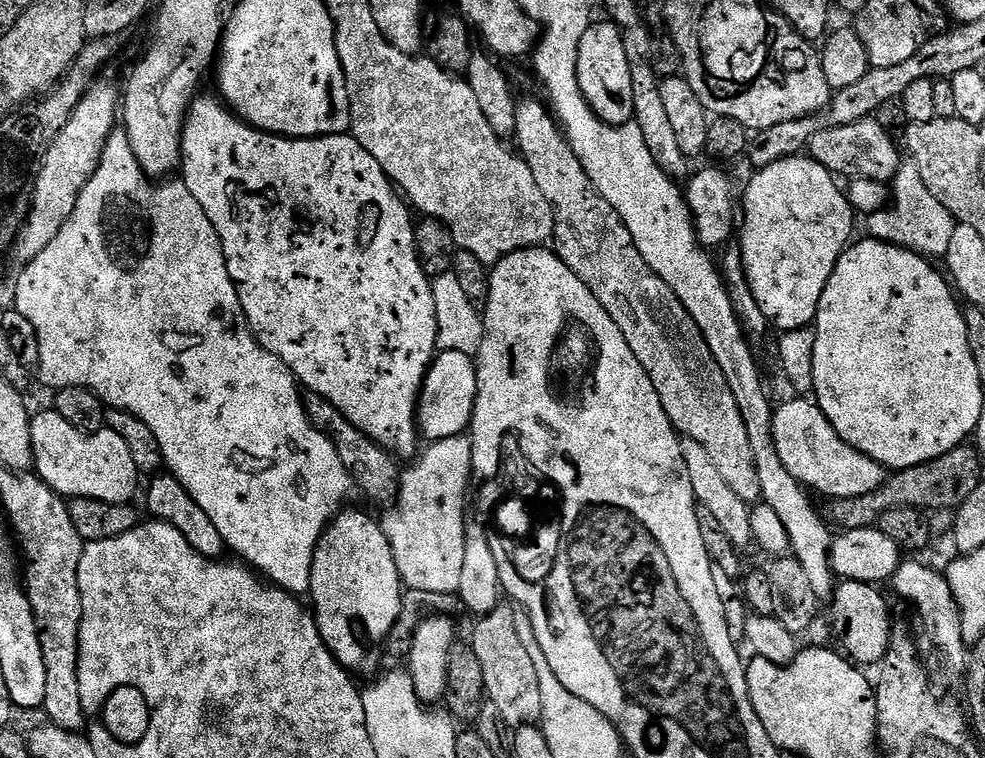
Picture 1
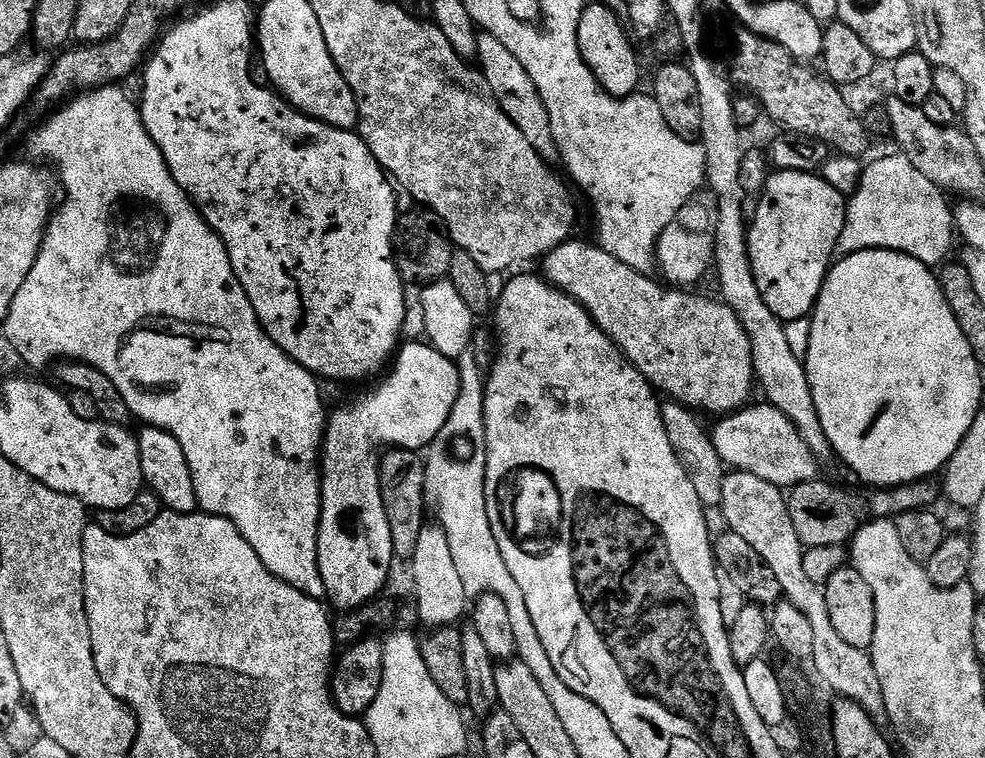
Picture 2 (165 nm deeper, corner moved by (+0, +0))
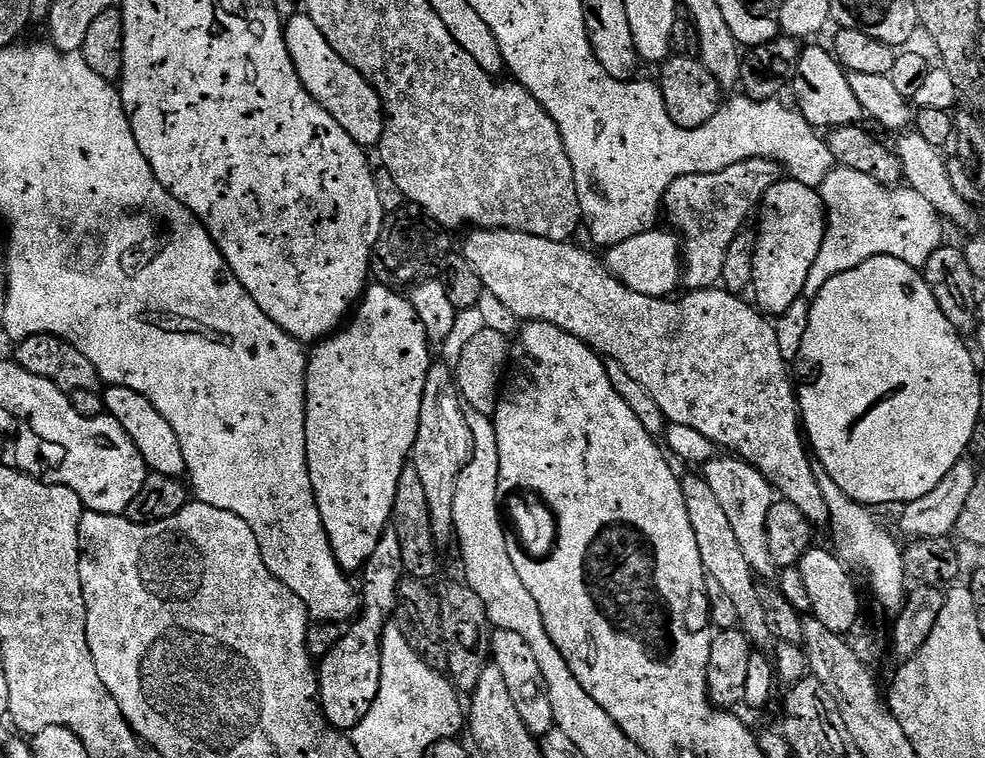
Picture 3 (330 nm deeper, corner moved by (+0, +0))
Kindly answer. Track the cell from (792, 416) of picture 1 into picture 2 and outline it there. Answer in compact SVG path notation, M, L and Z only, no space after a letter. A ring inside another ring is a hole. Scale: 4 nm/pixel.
M759 403L725 415L716 422L715 428L713 426L711 429L714 448L725 466L737 472L754 474L754 478L762 478L762 482L770 482L781 490L817 479L816 456L810 450L810 446L802 442L802 434L798 434L794 422L790 422L790 418L786 418L786 414L782 414L782 410L778 410L772 404Z

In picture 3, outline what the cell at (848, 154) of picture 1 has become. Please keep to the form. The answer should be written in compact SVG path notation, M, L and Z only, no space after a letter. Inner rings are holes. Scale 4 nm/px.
M746 158L746 162L734 162L734 166L726 166L726 170L718 170L710 174L686 174L678 178L666 190L662 205L663 215L673 229L682 237L682 284L685 289L714 288L721 283L722 266L725 265L726 250L737 234L749 222L748 215L757 211L760 199L770 186L785 179L785 169L776 160L770 158Z

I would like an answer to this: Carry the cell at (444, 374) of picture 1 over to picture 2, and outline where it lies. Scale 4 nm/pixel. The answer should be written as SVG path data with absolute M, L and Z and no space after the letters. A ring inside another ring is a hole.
M427 342L406 344L397 351L377 388L370 389L365 396L360 396L357 400L334 409L333 412L331 409L326 420L322 463L319 465L320 529L316 561L324 583L327 603L333 609L336 607L336 610L355 610L363 604L371 604L383 593L380 591L392 572L394 557L390 522L386 522L386 506L380 489L382 453L393 448L427 449L442 430L442 426L446 426L446 422L457 411L456 399L460 396L460 372L456 369L457 361L438 354L438 350L434 350Z

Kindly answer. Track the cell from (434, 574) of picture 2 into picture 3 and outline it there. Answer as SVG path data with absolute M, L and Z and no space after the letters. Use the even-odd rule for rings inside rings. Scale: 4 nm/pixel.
M440 362L433 363L432 369L426 374L426 390L422 390L422 414L418 418L418 434L412 447L410 467L418 470L418 478L422 482L422 490L426 493L426 506L430 510L432 533L437 545L444 543L454 536L454 493L458 490L458 478L468 465L472 456L474 441L470 434L468 416L465 405L460 398L460 390L456 386L456 378L451 367L448 368Z

